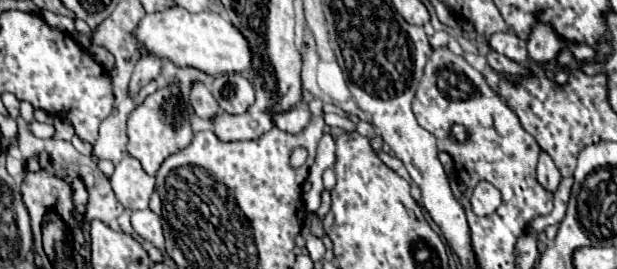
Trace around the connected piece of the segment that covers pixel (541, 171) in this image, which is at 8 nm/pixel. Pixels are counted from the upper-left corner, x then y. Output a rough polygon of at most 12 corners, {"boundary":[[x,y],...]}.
{"boundary":[[540,153],[536,179],[554,193],[562,179],[550,155]]}

